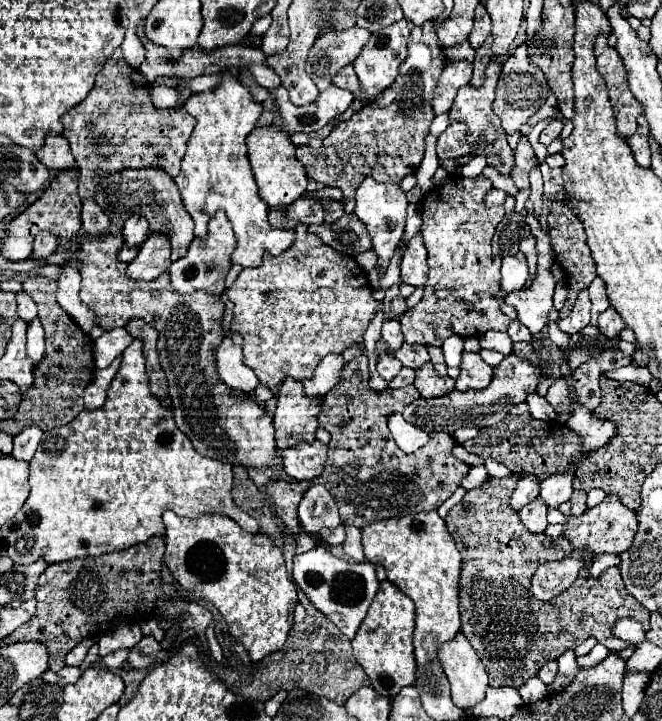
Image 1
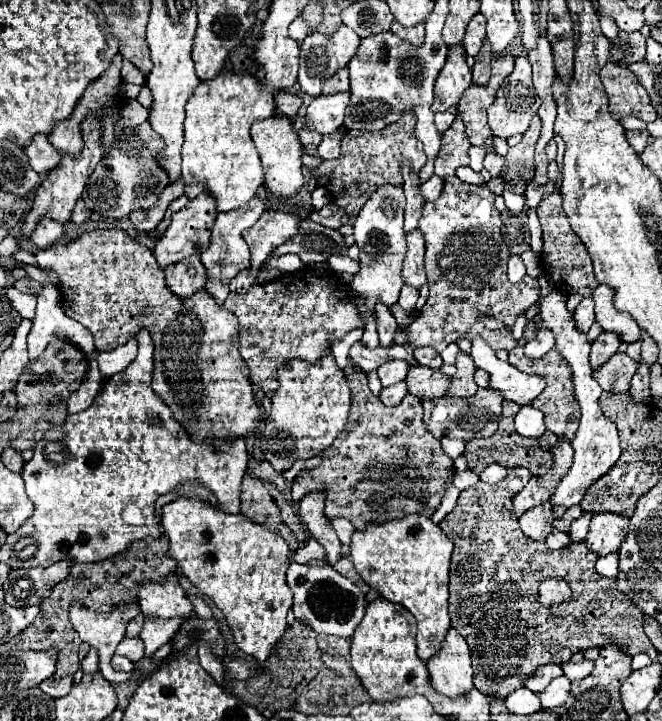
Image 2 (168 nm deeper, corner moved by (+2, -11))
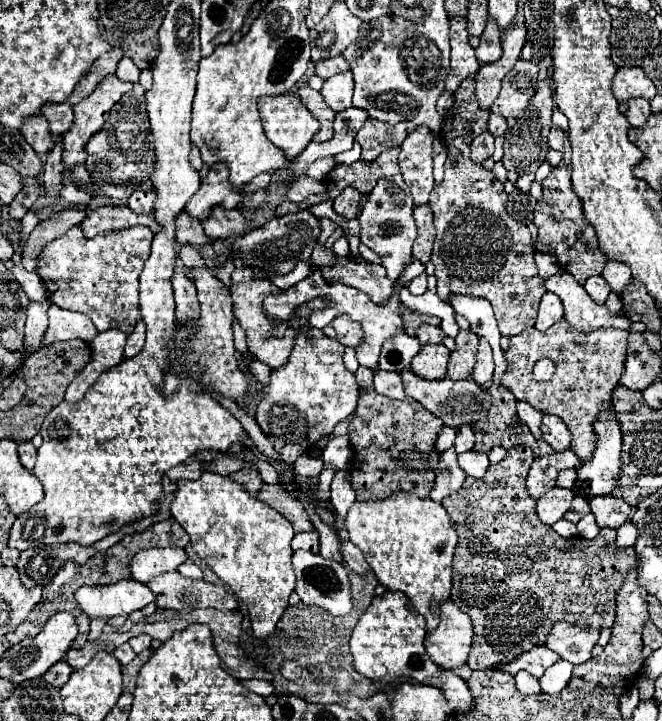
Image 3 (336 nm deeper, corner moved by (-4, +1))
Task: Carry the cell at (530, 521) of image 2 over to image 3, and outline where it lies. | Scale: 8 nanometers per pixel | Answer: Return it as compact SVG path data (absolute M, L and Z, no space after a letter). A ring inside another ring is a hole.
M554 486L552 490L548 490L536 502L536 510L538 510L540 520L544 524L548 524L548 526L552 526L554 522L562 520L564 514L568 512L570 504L572 504L572 498L574 498L574 492L572 490L558 488L558 486Z

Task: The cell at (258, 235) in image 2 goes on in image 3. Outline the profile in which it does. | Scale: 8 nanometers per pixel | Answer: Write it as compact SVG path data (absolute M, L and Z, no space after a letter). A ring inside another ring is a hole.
M214 206L210 216L202 220L202 228L212 240L218 240L228 238L232 234L248 232L248 222L238 210L224 210L220 206Z

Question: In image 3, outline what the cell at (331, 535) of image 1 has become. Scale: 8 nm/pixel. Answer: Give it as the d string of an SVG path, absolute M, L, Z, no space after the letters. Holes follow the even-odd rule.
M304 532L304 534L296 534L292 538L292 550L308 550L312 554L318 552L318 532Z

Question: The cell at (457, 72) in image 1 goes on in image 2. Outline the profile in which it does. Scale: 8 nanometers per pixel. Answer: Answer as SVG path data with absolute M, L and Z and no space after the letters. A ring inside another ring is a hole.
M454 46L448 50L448 60L436 78L432 112L446 112L454 108L464 90L472 84L472 72L464 58L466 54L462 46Z

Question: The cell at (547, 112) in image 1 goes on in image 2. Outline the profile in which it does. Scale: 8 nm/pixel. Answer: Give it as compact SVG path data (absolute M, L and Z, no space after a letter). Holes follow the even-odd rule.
M535 115L520 144L510 148L510 152L506 154L506 164L502 170L504 190L524 194L526 186L534 178L534 144L538 136L540 136L540 118Z

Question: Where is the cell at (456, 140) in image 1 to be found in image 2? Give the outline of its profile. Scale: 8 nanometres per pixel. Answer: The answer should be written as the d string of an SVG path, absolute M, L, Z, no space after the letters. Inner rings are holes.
M456 118L454 124L442 134L442 148L434 162L436 174L446 174L444 190L438 200L424 204L422 218L418 220L418 230L426 240L424 264L430 296L414 322L404 328L404 332L412 348L430 346L438 354L460 336L466 336L468 340L480 336L494 350L510 350L516 346L514 338L510 336L510 326L518 314L526 312L538 302L540 294L536 278L526 276L520 284L510 284L506 278L506 260L510 254L500 236L502 220L500 212L494 208L494 194L488 190L488 186L472 186L452 178L456 168L468 166L468 148L470 140L466 136L464 124Z

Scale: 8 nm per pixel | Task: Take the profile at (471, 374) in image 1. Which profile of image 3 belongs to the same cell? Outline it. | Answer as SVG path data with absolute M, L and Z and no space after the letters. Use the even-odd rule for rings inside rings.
M460 330L456 336L456 350L450 354L448 360L448 378L462 380L468 378L472 364L476 362L478 352L478 336L472 330Z

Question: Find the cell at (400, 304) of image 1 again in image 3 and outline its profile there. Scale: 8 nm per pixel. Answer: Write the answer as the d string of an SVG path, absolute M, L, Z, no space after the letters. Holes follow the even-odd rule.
M416 126L414 132L408 134L408 138L404 140L404 144L400 148L398 166L402 170L404 182L412 190L412 198L414 198L416 206L426 204L428 196L434 188L434 178L432 178L432 158L434 158L432 142L434 142L434 138L436 138L436 134L430 128Z

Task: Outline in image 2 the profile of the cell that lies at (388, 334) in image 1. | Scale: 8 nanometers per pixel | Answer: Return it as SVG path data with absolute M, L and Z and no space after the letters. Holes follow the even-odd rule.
M378 304L378 336L380 336L380 346L388 348L394 344L394 336L398 330L398 322L392 316L392 312L388 308L382 308L382 304Z

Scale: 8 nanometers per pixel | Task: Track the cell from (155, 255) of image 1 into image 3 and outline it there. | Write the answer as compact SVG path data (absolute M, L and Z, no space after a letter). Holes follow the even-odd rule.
M216 162L216 166L212 166L210 172L202 178L202 186L192 196L192 202L186 204L186 212L190 216L196 216L198 220L202 220L204 216L208 216L208 212L216 204L220 204L228 210L236 208L242 194L238 188L234 188L230 184L228 176L230 176L228 166L224 162Z

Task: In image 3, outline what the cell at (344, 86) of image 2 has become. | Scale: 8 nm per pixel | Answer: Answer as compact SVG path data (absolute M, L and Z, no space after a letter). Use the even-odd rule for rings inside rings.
M332 56L332 58L320 60L314 64L314 72L322 78L328 78L328 76L334 76L334 74L346 72L346 70L348 70L348 62L342 56Z

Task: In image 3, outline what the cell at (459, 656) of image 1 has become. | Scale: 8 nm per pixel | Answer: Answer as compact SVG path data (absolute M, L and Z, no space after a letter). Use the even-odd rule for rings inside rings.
M452 600L440 604L440 624L426 634L424 646L434 664L444 670L464 666L472 644L472 620Z

